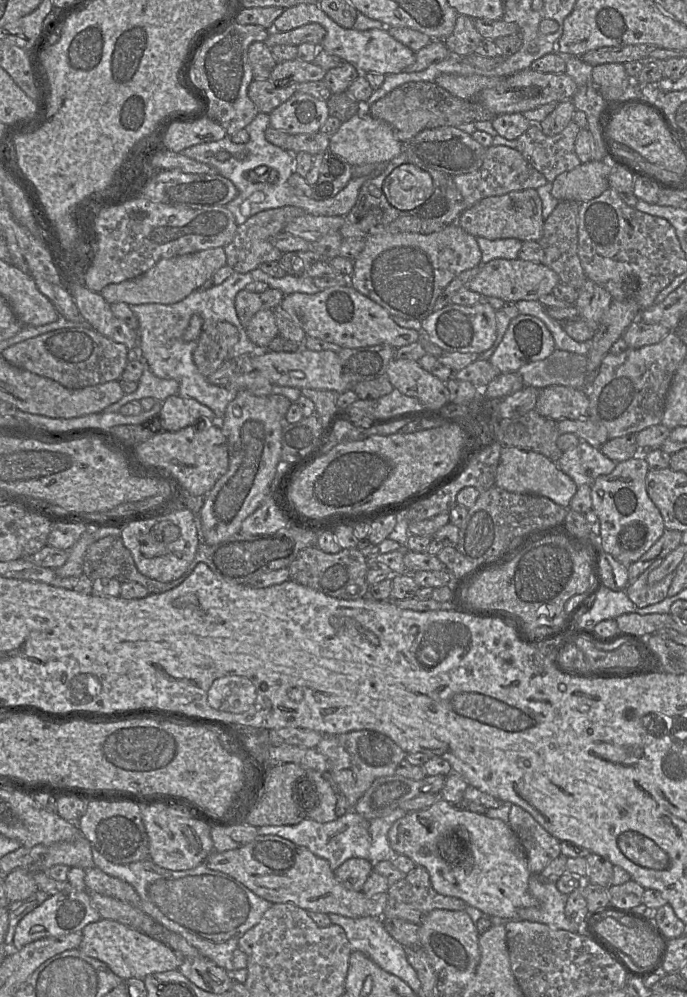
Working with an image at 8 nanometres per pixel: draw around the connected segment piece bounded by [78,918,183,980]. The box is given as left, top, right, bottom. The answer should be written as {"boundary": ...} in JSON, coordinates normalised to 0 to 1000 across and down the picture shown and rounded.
{"boundary":[[[147,921],[130,926],[118,936],[119,944],[114,952],[127,959],[154,966],[179,983],[208,982],[217,977],[259,973],[266,964],[266,960],[234,944],[162,922]]]}

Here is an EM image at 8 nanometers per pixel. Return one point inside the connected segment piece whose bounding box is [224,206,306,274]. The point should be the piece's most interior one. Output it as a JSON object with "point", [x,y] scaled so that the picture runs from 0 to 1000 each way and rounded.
{"point":[364,248]}

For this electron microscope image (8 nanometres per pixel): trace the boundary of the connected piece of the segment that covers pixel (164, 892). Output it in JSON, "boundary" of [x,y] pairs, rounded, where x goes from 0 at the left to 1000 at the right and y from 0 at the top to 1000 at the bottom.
{"boundary":[[[134,851],[137,869],[154,877],[183,884],[195,890],[205,902],[205,912],[246,933],[262,937],[285,950],[291,957],[333,975],[338,973],[338,958],[346,951],[348,942],[371,929],[397,906],[370,897],[341,880],[303,871],[303,860],[287,870],[269,874],[249,874],[213,862],[188,867],[166,867]]]}

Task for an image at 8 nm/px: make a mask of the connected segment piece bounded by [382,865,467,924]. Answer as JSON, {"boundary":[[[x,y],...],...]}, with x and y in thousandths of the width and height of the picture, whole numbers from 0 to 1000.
{"boundary":[[[606,868],[585,882],[563,893],[563,906],[556,921],[587,922],[611,927],[629,913],[677,913],[680,907],[670,901],[648,899],[633,894],[620,871]]]}

